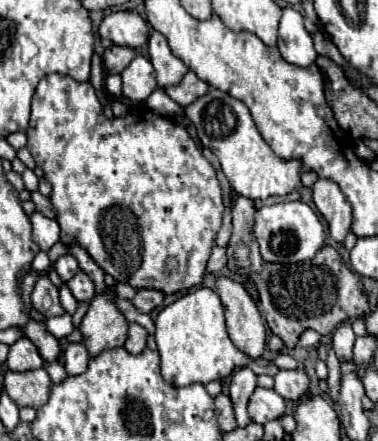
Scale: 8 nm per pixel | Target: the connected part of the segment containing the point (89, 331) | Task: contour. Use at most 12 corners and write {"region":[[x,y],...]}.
{"region":[[115,287],[93,297],[79,329],[91,357],[121,347],[125,315]]}

